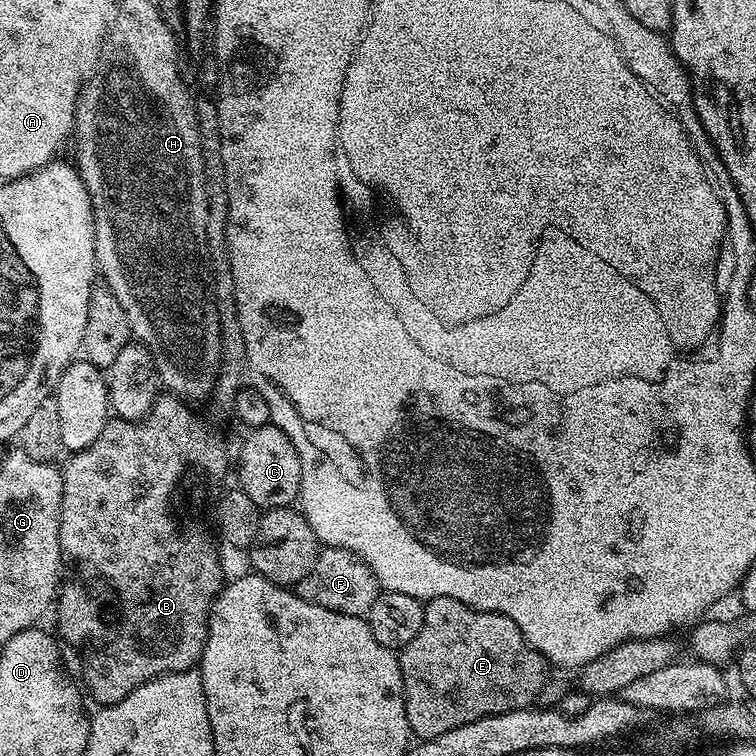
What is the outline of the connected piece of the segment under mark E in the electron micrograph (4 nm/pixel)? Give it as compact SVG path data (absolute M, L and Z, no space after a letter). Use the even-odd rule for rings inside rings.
M434 598L424 604L422 630L418 630L418 634L414 634L414 638L410 638L410 642L406 642L406 646L399 649L398 659L402 682L404 683L404 701L406 702L408 731L413 737L420 740L433 740L434 738L438 738L438 734L446 734L446 730L458 730L458 726L466 726L466 722L474 722L478 718L486 718L490 714L502 714L515 708L529 707L535 701L532 699L535 696L537 699L543 693L544 685L550 679L550 673L548 673L550 665L544 659L544 655L528 645L526 638L522 634L522 630L518 630L518 626L514 626L514 622L510 622L510 618L506 618L506 614L479 612L462 602L458 602L454 598Z

